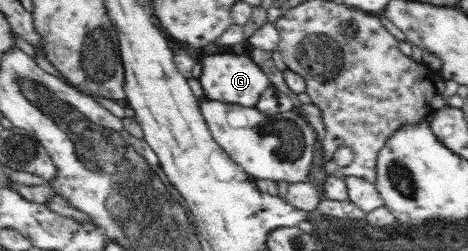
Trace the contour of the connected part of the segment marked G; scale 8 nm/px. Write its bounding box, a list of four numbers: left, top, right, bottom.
[198,50,272,108]

